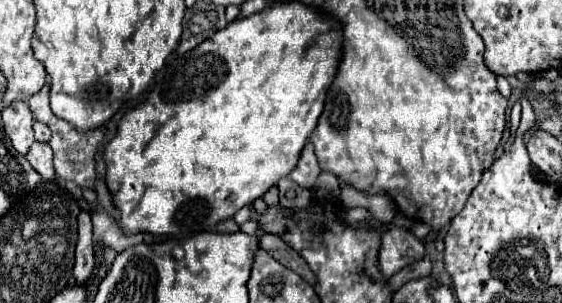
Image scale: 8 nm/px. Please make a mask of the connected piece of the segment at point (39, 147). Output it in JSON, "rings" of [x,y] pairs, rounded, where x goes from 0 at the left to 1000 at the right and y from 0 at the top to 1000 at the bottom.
{"rings":[[[62,465],[44,518],[48,518],[48,531],[59,545],[59,558],[73,578],[73,591],[80,591],[80,597],[98,591],[94,498],[91,498],[87,472],[69,472],[69,465]]]}

